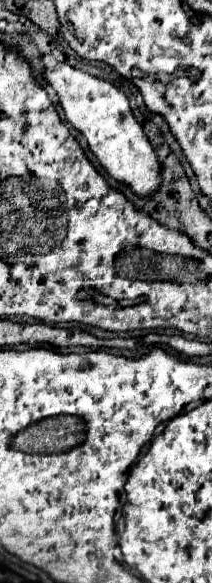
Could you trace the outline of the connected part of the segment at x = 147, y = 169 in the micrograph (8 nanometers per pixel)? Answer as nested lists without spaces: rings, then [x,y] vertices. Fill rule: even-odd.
[[[67,62],[45,66],[43,78],[53,86],[65,118],[87,138],[91,152],[97,156],[107,174],[119,184],[127,184],[139,198],[151,198],[163,182],[161,164],[155,148],[131,112],[127,96],[111,82],[75,70]]]

